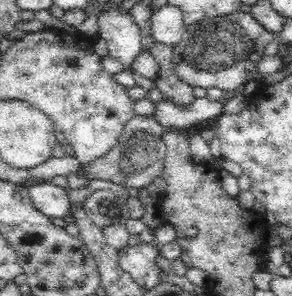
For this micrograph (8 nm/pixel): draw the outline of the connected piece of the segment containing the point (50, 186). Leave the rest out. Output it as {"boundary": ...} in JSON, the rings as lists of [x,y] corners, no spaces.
{"boundary":[[[51,181],[27,185],[29,195],[35,208],[49,218],[64,218],[70,214],[71,199],[69,190],[59,187]]]}

